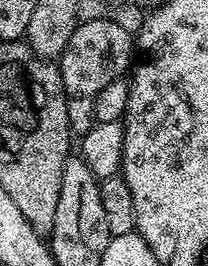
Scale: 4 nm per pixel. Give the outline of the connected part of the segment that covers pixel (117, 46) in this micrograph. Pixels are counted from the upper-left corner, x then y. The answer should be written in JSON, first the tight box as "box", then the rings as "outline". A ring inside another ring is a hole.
{"box":[58,17,134,137],"outline":[[[111,17],[86,19],[76,24],[74,37],[70,37],[70,45],[66,45],[66,49],[60,54],[58,66],[64,92],[68,98],[68,125],[77,136],[83,137],[92,128],[96,118],[94,105],[98,93],[102,93],[102,89],[106,89],[106,85],[110,85],[110,81],[121,78],[133,66],[133,63],[134,35],[131,30],[128,32],[122,24],[115,23]]]}

